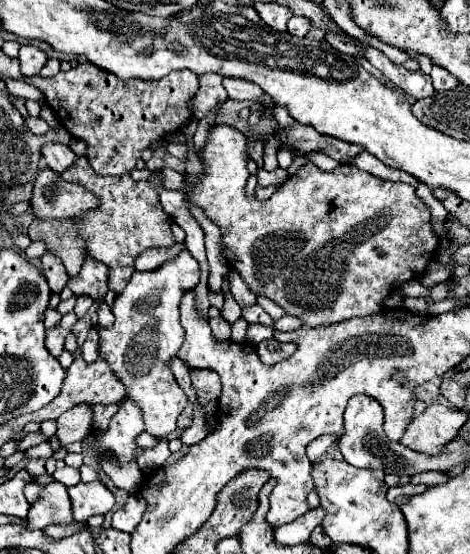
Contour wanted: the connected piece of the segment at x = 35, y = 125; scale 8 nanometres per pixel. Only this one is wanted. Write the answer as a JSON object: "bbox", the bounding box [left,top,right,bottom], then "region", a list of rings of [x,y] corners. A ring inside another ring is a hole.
{"bbox":[25,117,51,135],"region":[[[25,117],[25,123],[27,123],[27,119],[29,119],[29,131],[33,133],[33,135],[45,135],[51,127],[43,121],[43,119],[39,119],[39,117]]]}

